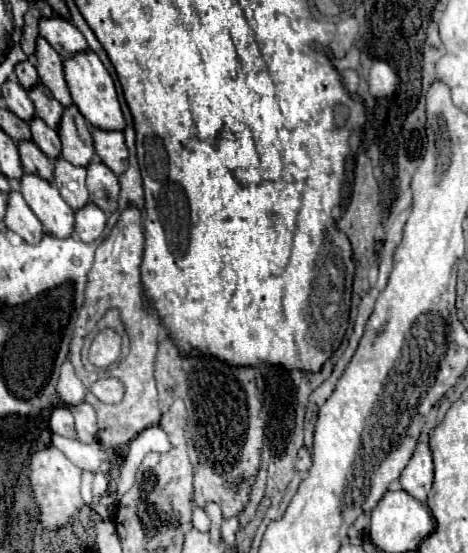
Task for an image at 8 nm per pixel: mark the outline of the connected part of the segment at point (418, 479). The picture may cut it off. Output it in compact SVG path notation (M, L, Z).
M420 442L418 448L414 450L414 456L410 458L408 466L400 476L400 484L410 496L426 504L426 496L432 488L432 480L434 480L432 452L428 448L428 442Z

